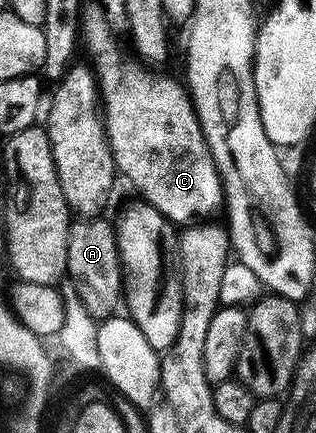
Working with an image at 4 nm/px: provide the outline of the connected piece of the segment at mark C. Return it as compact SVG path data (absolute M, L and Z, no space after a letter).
M159 77L151 82L135 81L124 93L108 92L111 94L105 97L105 128L118 172L127 176L128 183L143 196L140 198L146 204L152 205L168 222L175 224L176 221L183 227L194 217L207 217L214 209L222 210L225 202L223 181L207 146L207 138L199 127L199 116L188 92L180 82L179 85Z

